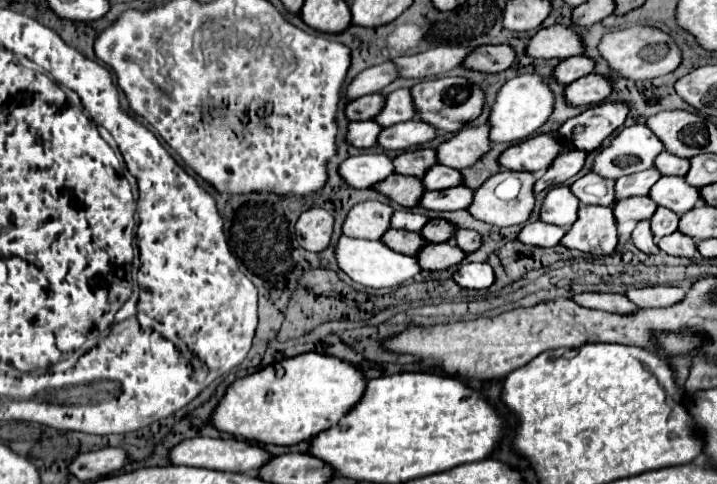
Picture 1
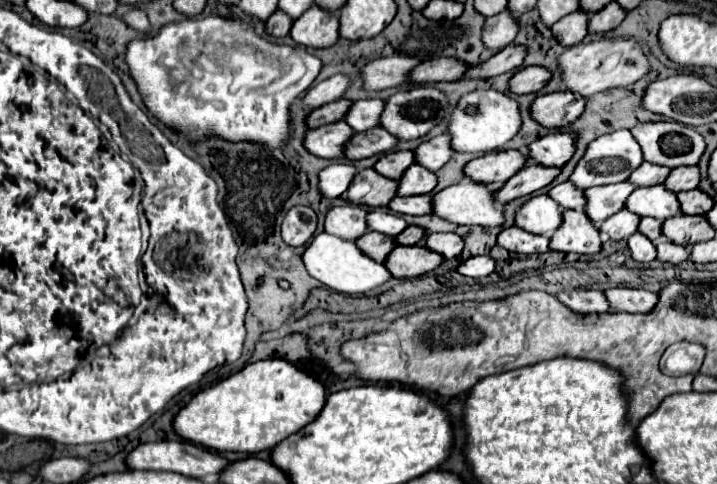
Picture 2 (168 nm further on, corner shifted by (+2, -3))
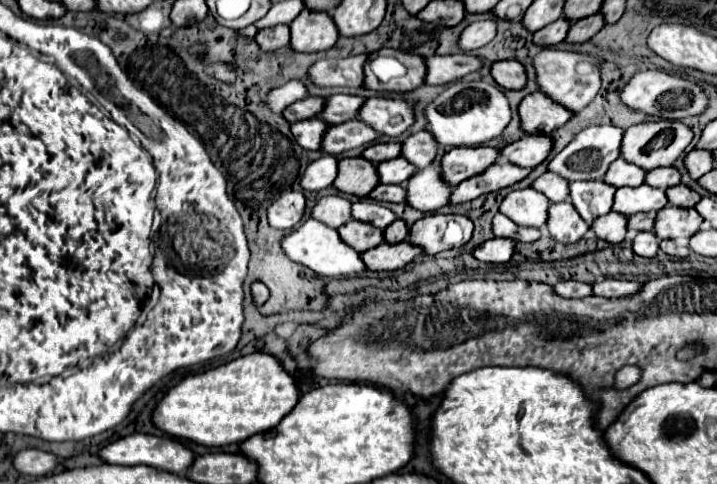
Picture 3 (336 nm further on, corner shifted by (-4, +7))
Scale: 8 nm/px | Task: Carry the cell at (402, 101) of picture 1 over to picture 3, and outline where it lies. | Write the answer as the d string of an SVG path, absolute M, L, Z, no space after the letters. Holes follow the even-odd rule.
M351 94L331 96L331 98L327 98L327 104L325 104L325 110L323 110L321 118L329 124L349 122L349 120L359 116L359 110L361 110L363 102L365 102L365 98L351 96Z

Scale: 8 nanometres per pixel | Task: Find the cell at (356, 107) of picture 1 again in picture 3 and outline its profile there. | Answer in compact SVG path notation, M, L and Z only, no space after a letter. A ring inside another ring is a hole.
M307 96L299 102L293 102L293 106L289 106L283 114L285 118L289 118L289 122L299 122L299 120L307 120L307 118L317 118L323 108L325 108L325 98L319 96Z

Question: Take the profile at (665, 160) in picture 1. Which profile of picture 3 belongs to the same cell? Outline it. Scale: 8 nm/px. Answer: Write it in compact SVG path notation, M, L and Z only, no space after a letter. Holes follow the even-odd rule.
M617 158L617 162L613 162L613 166L609 168L609 174L605 174L605 182L621 188L621 186L641 186L645 182L645 174L647 170L643 170L641 166L635 166L631 162L627 162L625 158Z

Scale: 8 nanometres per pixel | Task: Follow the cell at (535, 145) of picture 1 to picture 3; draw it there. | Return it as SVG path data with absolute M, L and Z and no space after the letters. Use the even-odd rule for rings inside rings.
M489 146L453 148L449 154L445 154L441 162L443 176L449 184L457 186L459 182L483 174L489 166L493 166L499 160L499 152L501 152L499 148Z

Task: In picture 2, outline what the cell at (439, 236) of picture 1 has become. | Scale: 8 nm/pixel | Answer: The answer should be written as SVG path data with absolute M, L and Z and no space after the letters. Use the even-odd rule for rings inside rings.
M407 226L399 236L395 236L395 244L403 244L403 246L413 246L419 244L425 238L425 230L417 228L417 226Z

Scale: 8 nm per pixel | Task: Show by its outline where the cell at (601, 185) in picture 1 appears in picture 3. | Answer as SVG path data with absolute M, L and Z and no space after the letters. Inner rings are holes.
M545 172L543 176L539 176L531 188L547 194L551 202L563 202L569 198L569 180L553 172Z

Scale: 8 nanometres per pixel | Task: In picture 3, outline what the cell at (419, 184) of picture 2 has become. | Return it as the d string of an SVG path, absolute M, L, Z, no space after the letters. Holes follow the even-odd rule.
M405 158L381 162L381 164L377 164L377 170L381 174L383 184L405 184L417 172L417 168Z

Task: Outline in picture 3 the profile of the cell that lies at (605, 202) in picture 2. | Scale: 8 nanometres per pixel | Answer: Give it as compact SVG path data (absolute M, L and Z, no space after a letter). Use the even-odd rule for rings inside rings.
M597 180L597 182L571 182L571 194L569 200L573 200L573 206L577 206L577 212L585 222L593 222L595 218L607 214L613 208L613 198L617 188Z

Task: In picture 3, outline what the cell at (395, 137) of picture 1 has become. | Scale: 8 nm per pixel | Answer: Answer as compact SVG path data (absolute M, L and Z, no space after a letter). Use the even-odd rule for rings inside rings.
M363 120L343 122L343 124L331 126L327 130L327 134L323 138L323 152L341 154L345 150L371 144L377 138L381 138L381 134L375 128L371 128L369 124L365 124Z

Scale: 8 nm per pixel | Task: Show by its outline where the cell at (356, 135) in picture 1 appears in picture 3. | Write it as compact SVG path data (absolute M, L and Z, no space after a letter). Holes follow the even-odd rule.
M309 118L293 124L293 136L305 150L321 150L323 136L327 132L329 124L321 118Z

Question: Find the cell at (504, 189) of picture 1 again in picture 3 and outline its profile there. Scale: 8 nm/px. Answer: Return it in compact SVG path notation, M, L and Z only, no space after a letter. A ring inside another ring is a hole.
M427 166L419 170L407 182L409 206L423 212L435 212L443 206L449 206L451 194L453 194L453 186L445 182L445 178L441 176L441 172L437 172L435 166Z

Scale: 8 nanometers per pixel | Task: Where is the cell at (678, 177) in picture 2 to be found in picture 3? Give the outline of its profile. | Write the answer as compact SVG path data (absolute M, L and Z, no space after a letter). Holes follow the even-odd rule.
M663 166L663 168L655 168L651 172L647 172L645 176L645 184L649 186L657 186L657 188L671 188L681 184L681 172L675 166Z

